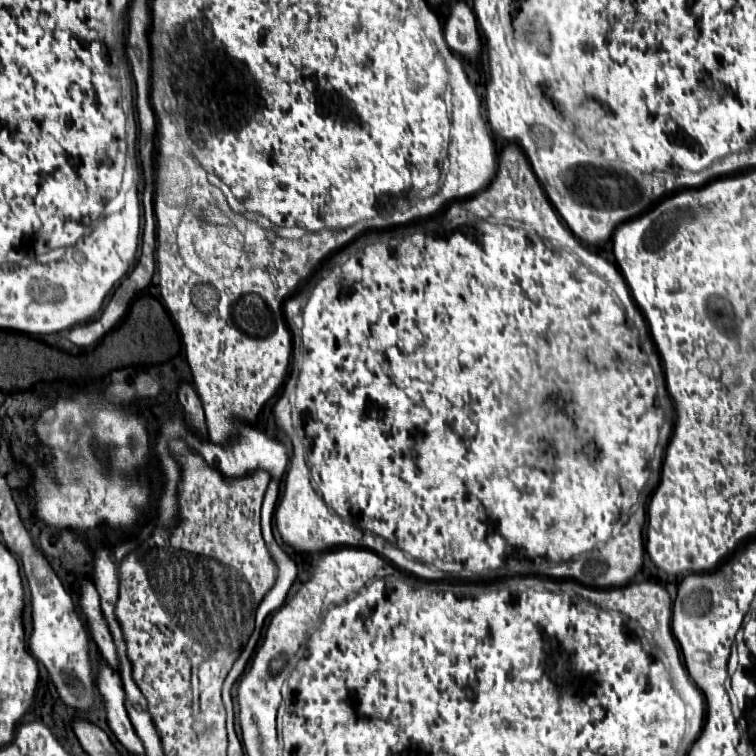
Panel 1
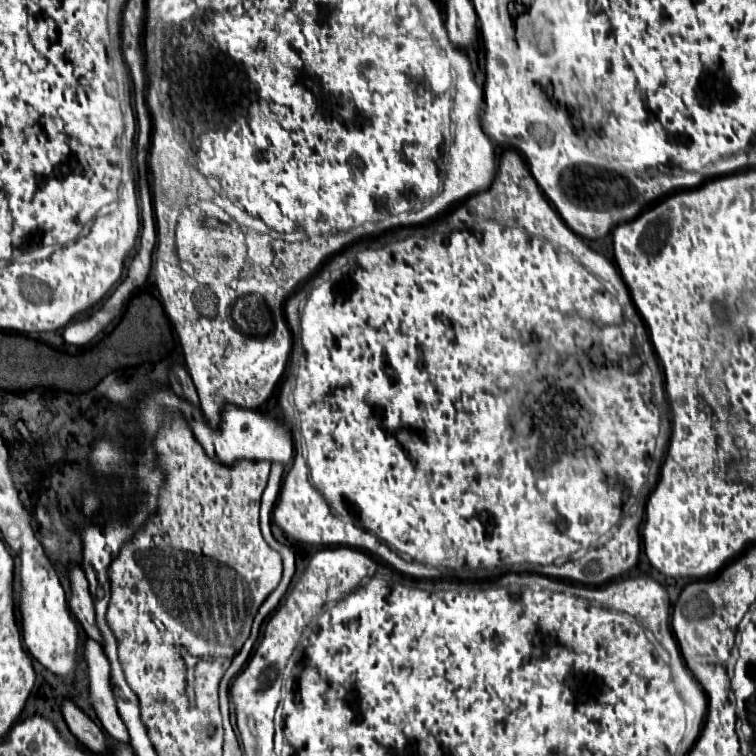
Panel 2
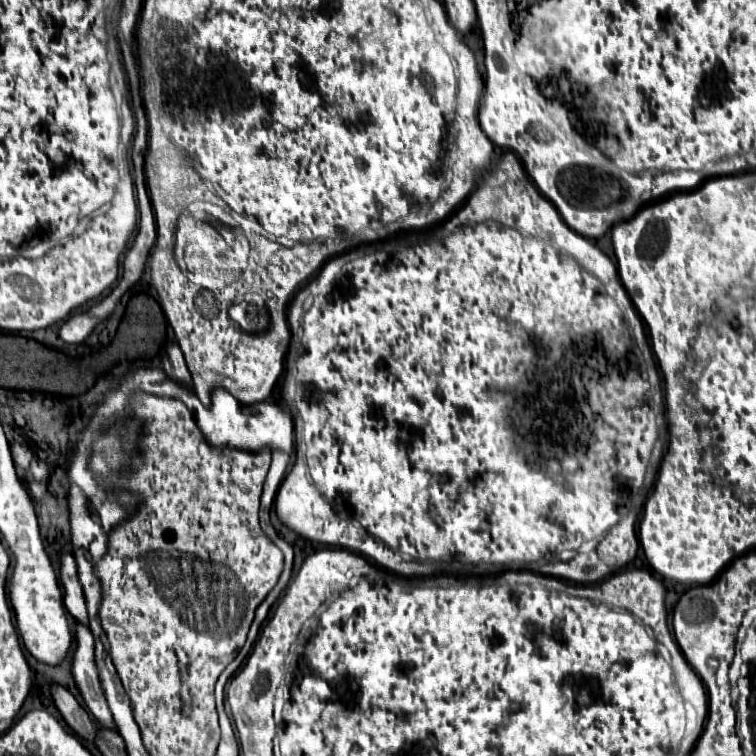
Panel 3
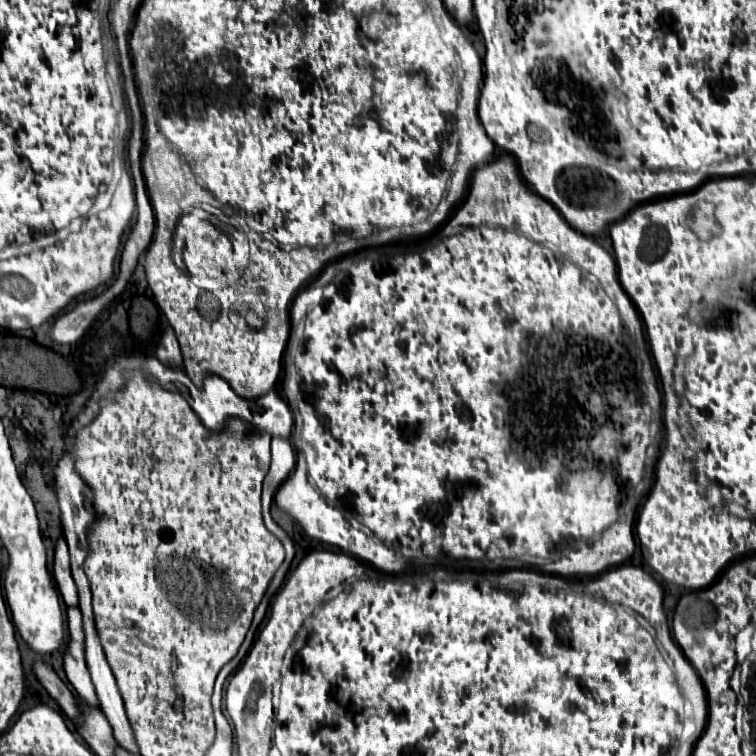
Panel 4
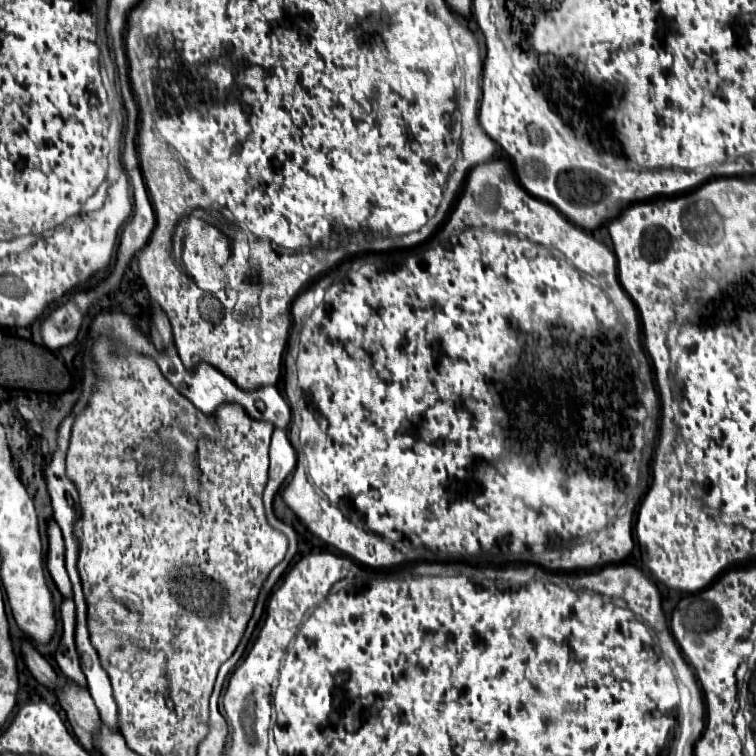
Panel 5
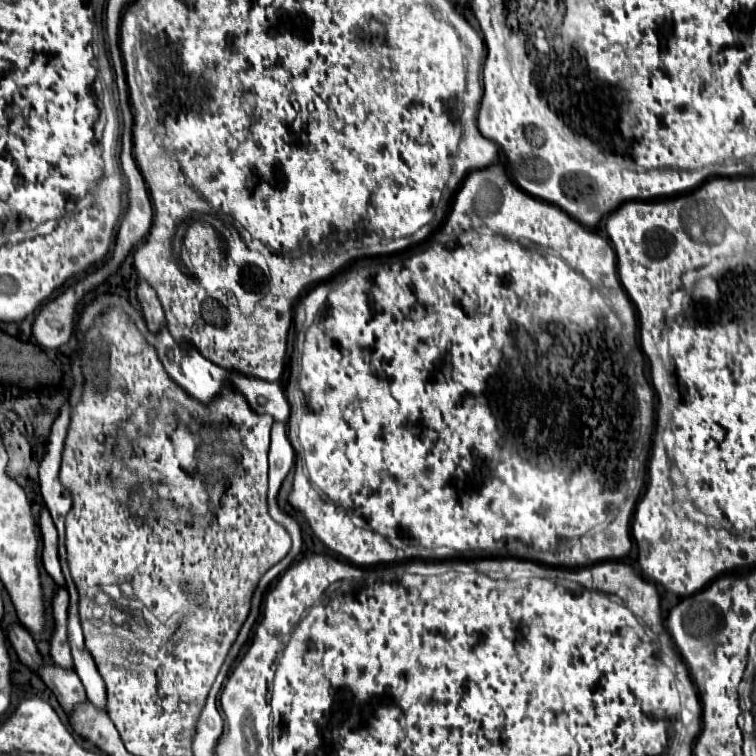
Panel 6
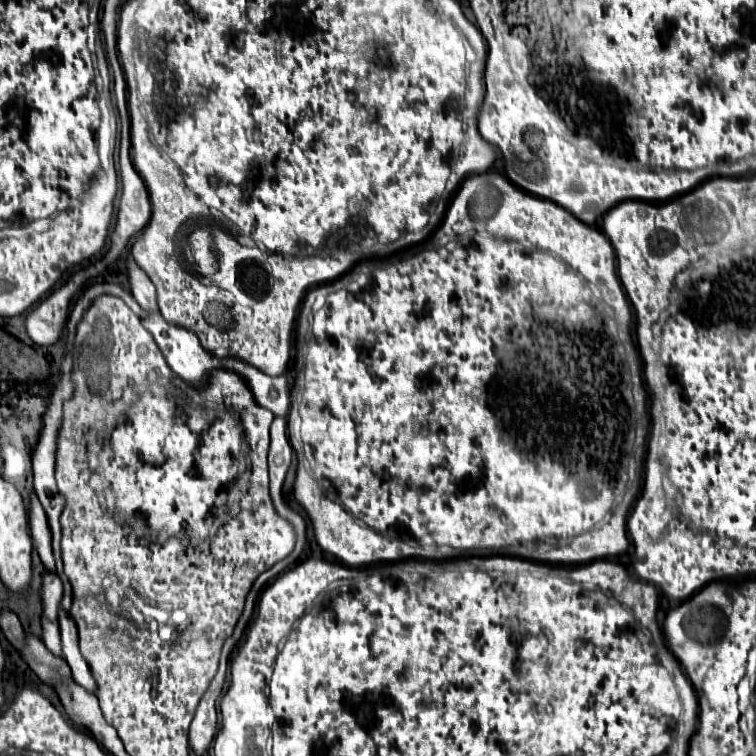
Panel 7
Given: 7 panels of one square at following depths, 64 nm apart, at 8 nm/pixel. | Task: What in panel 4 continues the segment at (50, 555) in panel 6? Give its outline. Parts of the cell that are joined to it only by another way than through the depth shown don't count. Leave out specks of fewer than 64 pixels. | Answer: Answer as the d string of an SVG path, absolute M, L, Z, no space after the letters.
M62 536L56 540L54 548L54 580L58 584L58 590L66 602L66 606L78 606L78 590L70 574L70 560L68 560L68 548Z

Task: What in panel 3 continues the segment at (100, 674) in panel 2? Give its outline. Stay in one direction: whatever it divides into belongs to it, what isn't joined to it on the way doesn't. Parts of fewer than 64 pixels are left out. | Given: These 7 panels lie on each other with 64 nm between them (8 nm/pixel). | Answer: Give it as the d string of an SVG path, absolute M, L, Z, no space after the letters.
M76 620L74 632L76 632L76 650L72 656L72 678L86 702L88 710L92 712L92 716L100 724L116 730L116 726L112 722L112 714L104 700L100 682L98 682L98 672L96 672L96 664L94 664L94 638L92 638L88 626L84 626L78 620Z

